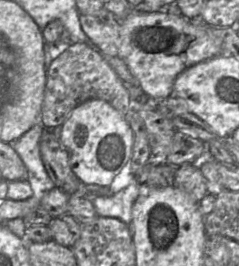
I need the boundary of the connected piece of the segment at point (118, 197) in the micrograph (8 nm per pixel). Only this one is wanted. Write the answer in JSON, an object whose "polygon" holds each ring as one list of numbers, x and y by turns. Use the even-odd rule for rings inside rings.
{"polygon":[[134,181,111,195,93,195,91,201,98,216,117,218,129,225,132,207,139,194,140,186]]}

